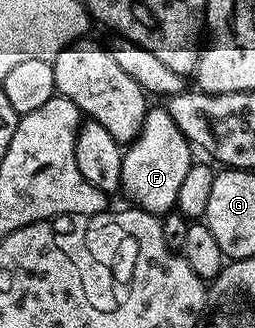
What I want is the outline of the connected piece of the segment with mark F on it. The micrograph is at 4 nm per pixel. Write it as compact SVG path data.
M151 108L145 113L139 136L124 147L121 156L120 193L130 198L132 205L148 214L164 216L177 205L179 188L195 161L195 150L179 132L175 120L164 108Z

